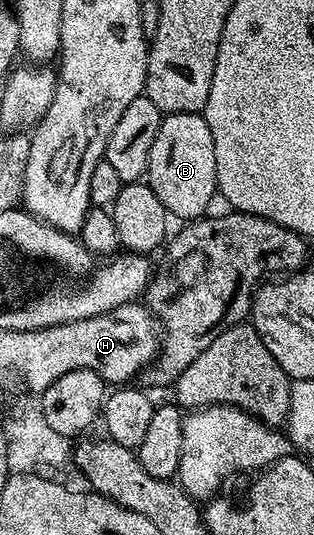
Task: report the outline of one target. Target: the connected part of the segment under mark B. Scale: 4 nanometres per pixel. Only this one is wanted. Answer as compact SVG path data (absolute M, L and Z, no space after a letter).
M202 113L198 114L168 114L163 119L163 123L157 128L157 136L153 140L153 148L149 148L149 164L145 175L147 185L157 192L157 200L165 204L168 215L172 219L183 218L182 220L198 220L208 213L211 201L217 198L217 156L213 156L213 132L209 132L209 124L203 119Z

